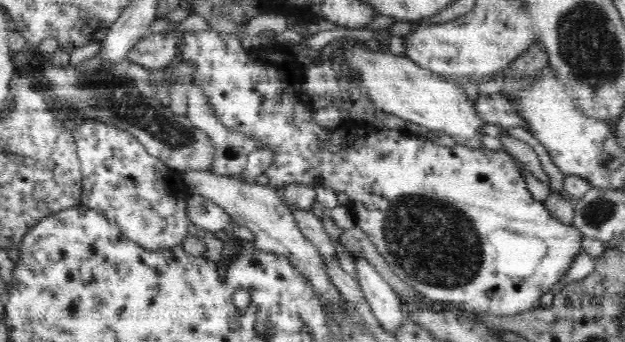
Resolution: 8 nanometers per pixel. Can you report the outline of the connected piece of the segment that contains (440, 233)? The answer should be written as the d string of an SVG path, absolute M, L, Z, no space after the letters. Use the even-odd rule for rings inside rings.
M212 29L208 30L201 30L199 32L193 32L193 31L188 31L184 33L184 44L182 45L182 59L178 61L183 61L183 63L193 63L195 65L195 73L187 78L187 82L192 84L192 85L197 85L197 87L201 87L205 93L207 93L207 99L208 102L210 102L210 106L214 108L214 112L217 114L217 117L226 125L231 131L238 131L239 133L246 134L246 136L252 136L256 142L258 142L258 150L262 148L272 148L274 150L274 163L266 169L265 173L262 173L262 175L259 175L258 177L255 178L255 182L258 185L266 185L270 188L274 188L275 190L277 189L284 189L286 185L292 185L292 183L296 183L297 185L306 185L307 187L314 188L316 186L323 186L326 188L332 188L336 194L340 192L345 192L346 195L348 196L349 203L348 205L350 208L353 210L353 212L358 215L358 219L360 220L359 227L363 230L364 233L369 237L369 239L374 243L374 245L377 248L377 251L384 257L386 262L388 263L390 269L398 275L404 283L407 283L410 285L410 287L414 287L416 291L419 291L423 297L425 297L425 300L427 302L443 302L443 303L450 303L453 307L455 308L460 308L463 311L470 311L471 313L474 314L479 314L479 313L487 313L487 314L492 314L495 316L511 316L514 314L520 314L523 311L530 311L533 309L536 309L540 306L540 298L543 296L545 293L548 293L550 291L555 291L554 285L555 283L558 283L564 277L564 273L569 270L569 267L574 263L574 258L578 257L580 253L583 251L582 249L582 232L574 226L574 224L566 224L564 222L558 221L558 219L554 219L552 217L552 214L548 212L546 209L546 206L544 207L545 202L540 202L540 201L534 201L534 197L531 195L530 191L528 191L528 187L526 187L526 181L524 180L524 175L522 174L522 171L520 170L520 167L518 166L518 163L516 163L516 159L513 158L508 152L506 152L505 149L500 150L500 151L493 151L492 149L487 149L485 146L480 146L476 149L464 146L460 143L447 147L447 146L440 146L439 144L436 144L436 142L432 142L428 140L424 136L419 136L419 135L413 135L411 134L411 137L400 137L400 133L402 133L400 130L399 131L390 131L390 141L382 141L382 139L385 138L385 135L388 133L388 129L382 129L380 131L379 129L374 128L372 125L364 124L361 125L361 127L356 127L356 129L352 130L351 133L347 133L347 131L340 130L338 128L334 129L324 129L324 127L319 127L316 122L314 121L314 102L318 102L317 99L312 99L312 97L308 94L308 91L304 89L304 69L299 63L299 58L294 56L290 52L285 52L285 56L283 59L283 62L280 63L280 61L276 61L277 59L270 59L270 53L266 51L264 53L264 57L259 57L257 53L247 51L243 46L242 42L240 42L240 38L237 37L234 33L229 34L229 33L224 33L224 32L216 32L212 31Z

